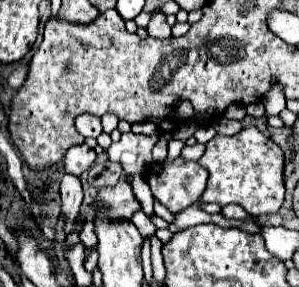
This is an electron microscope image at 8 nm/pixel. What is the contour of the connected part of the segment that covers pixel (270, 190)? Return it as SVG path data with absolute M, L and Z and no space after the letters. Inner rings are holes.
M245 127L233 137L215 135L207 143L199 163L209 171L207 189L201 195L203 203L217 203L221 207L235 203L253 217L263 213L277 213L283 205L283 151L257 127Z

